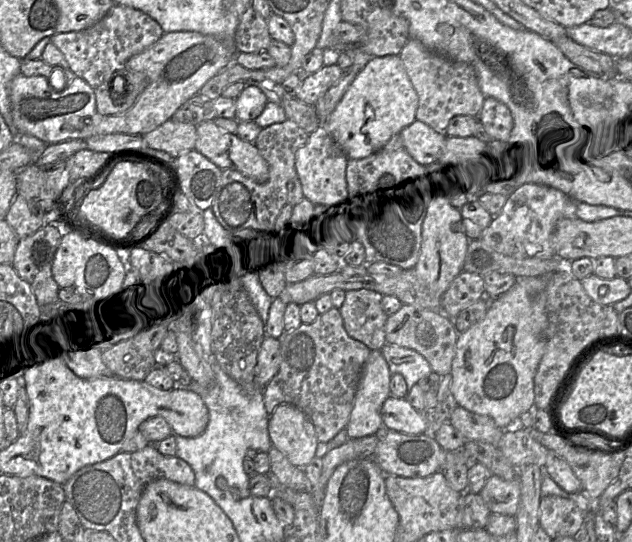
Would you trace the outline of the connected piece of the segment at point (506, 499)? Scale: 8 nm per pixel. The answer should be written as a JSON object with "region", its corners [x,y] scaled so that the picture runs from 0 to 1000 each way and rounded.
{"region":[[[820,871],[820,880],[810,886],[799,886],[790,878],[778,876],[758,911],[777,946],[815,952],[820,941],[823,908],[824,897]]]}

